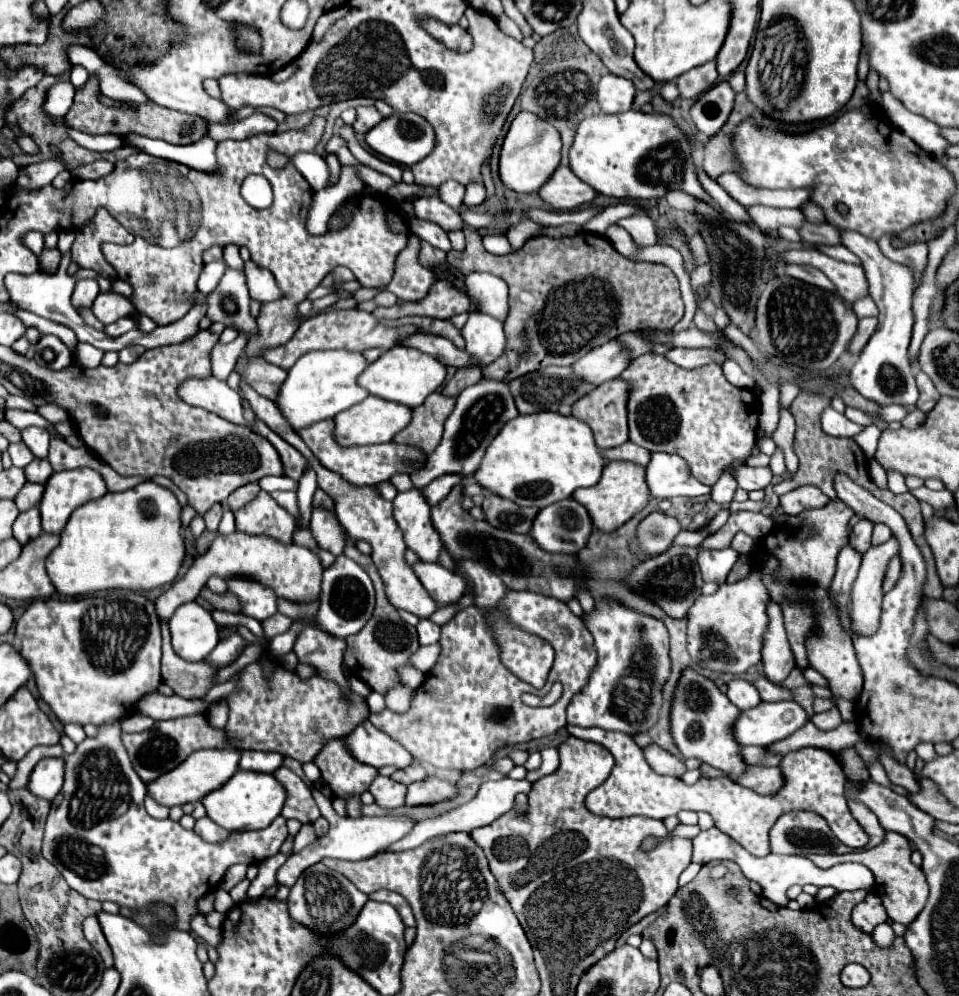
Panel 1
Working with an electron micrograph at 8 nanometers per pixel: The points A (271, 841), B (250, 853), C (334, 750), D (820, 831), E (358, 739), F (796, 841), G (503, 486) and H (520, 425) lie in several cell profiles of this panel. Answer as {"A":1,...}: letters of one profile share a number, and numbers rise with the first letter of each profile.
{"A":1,"B":1,"C":2,"D":3,"E":4,"F":3,"G":5,"H":5}

